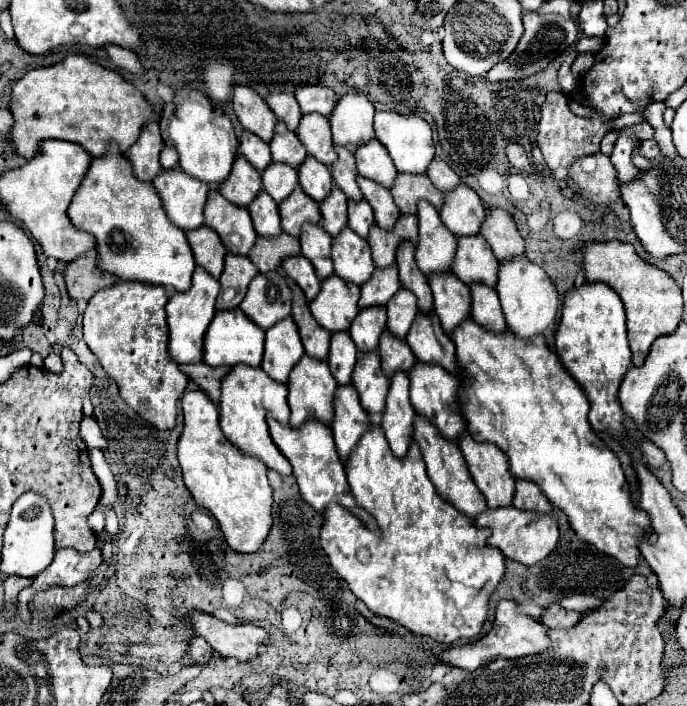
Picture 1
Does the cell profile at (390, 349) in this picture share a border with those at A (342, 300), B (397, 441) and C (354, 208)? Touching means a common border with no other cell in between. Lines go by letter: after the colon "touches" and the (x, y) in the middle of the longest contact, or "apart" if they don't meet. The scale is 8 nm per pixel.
A: apart
B: touches (400, 372)
C: apart

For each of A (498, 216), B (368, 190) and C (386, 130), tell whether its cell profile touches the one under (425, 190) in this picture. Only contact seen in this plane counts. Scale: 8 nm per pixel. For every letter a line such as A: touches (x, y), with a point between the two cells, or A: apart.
A: apart
B: touches (395, 201)
C: touches (412, 173)

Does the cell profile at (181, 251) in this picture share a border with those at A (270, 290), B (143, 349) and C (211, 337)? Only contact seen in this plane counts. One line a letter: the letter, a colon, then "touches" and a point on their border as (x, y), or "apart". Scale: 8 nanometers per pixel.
A: apart
B: touches (145, 282)
C: apart

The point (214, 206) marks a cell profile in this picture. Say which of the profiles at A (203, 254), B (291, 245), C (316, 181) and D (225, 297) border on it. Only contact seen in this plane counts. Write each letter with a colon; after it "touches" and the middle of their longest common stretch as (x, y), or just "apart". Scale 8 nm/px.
A: touches (213, 230)
B: touches (253, 245)
C: apart
D: touches (240, 255)

